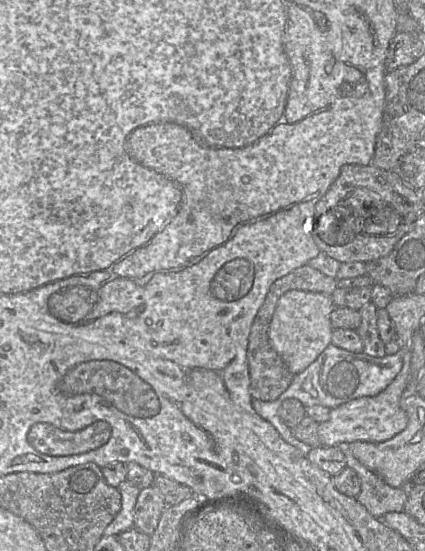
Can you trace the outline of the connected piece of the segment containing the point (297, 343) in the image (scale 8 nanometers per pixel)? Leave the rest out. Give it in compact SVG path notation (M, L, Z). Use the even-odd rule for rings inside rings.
M290 290L280 297L269 325L269 341L293 375L305 370L331 344L331 313L335 307L330 295L317 292Z

